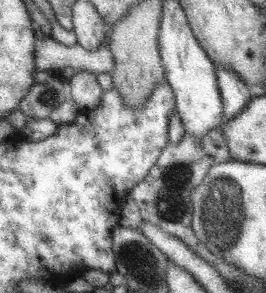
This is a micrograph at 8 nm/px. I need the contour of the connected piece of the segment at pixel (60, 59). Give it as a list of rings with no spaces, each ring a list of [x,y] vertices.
[[[45,37],[36,45],[36,65],[39,71],[50,73],[61,72],[64,68],[75,71],[87,71],[94,75],[111,73],[114,69],[115,57],[109,44],[105,41],[99,50],[89,52],[78,43],[66,46],[53,37]]]

